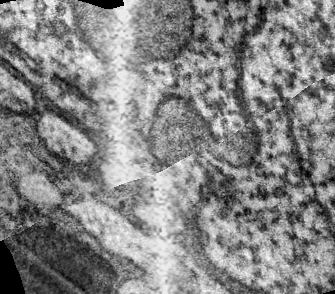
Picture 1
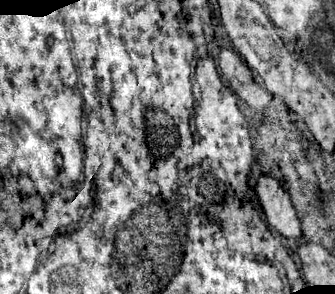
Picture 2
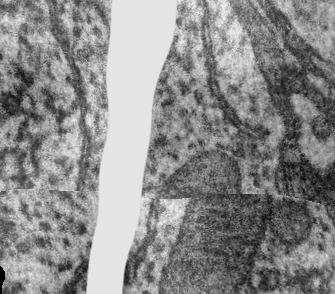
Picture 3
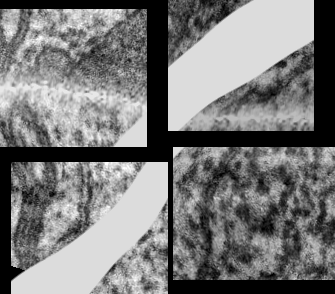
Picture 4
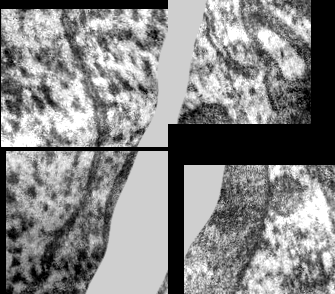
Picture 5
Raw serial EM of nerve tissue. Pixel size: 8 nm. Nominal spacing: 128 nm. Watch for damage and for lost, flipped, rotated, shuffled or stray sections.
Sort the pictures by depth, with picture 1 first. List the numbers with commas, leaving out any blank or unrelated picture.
1, 2, 4, 5, 3

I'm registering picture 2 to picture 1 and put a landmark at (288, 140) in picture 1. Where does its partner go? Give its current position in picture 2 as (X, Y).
(80, 123)

